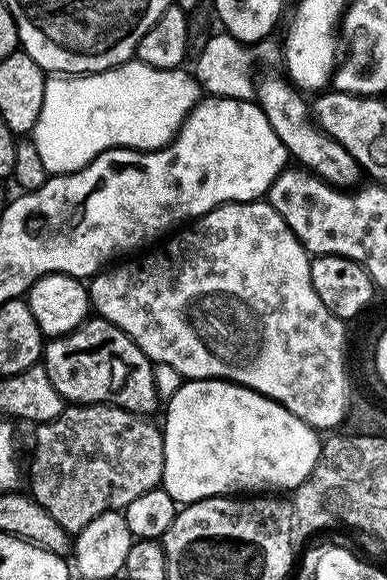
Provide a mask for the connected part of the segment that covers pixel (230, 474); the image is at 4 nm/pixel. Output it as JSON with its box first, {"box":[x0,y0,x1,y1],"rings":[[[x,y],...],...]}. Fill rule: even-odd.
{"box":[160,379,322,505],"rings":[[[188,379],[165,404],[164,473],[160,484],[179,505],[217,495],[242,497],[247,493],[290,493],[312,473],[322,452],[319,432],[275,399],[264,397],[226,379]]]}

